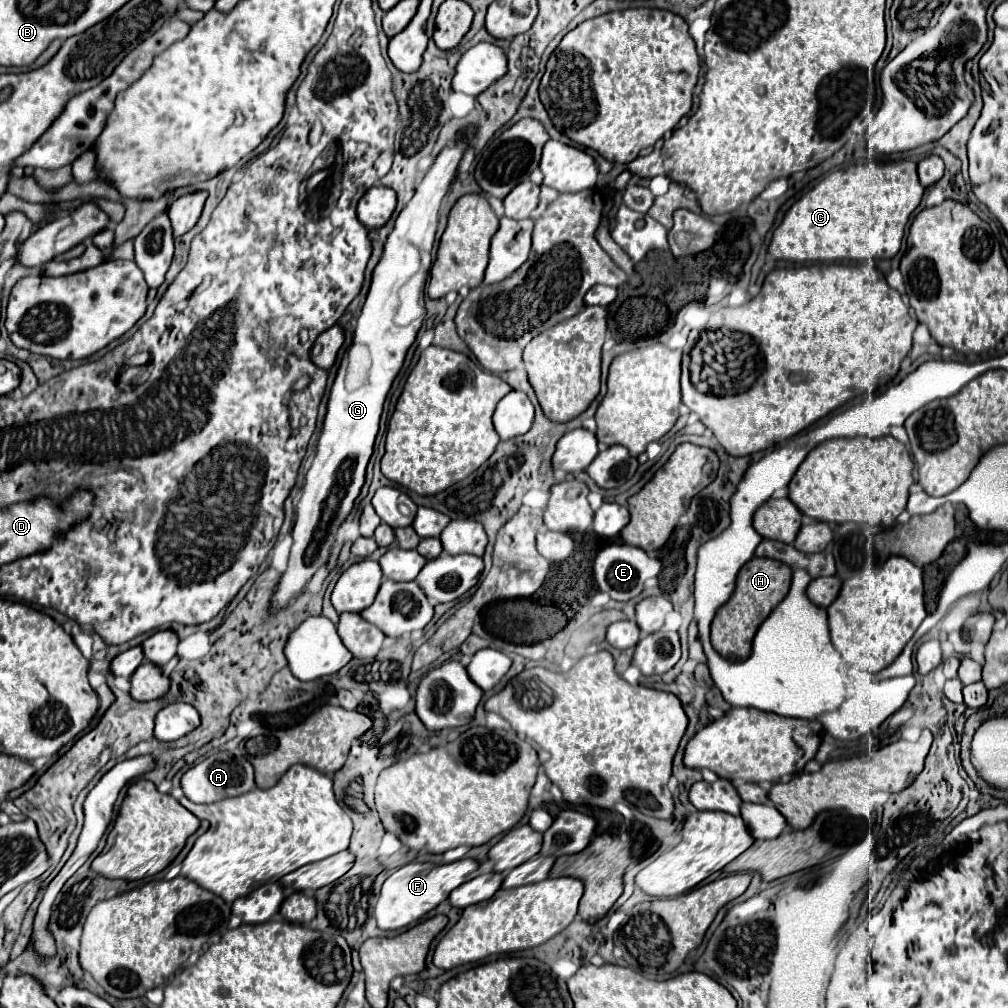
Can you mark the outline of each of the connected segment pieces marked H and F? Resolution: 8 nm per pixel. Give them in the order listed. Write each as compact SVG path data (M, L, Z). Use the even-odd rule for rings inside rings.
M753 557L741 567L731 599L717 611L711 623L711 643L719 655L735 661L747 659L751 655L753 635L757 627L769 617L769 613L787 595L791 585L791 575L793 575L793 569L789 565L773 559L761 559L761 557Z
M465 857L459 861L447 863L447 865L409 863L397 871L393 871L385 879L379 901L375 905L375 917L377 917L379 929L395 931L395 929L403 929L403 927L419 921L423 915L427 915L431 909L435 909L441 901L445 901L455 887L465 883L477 871L477 867L479 867L479 863L475 859Z

